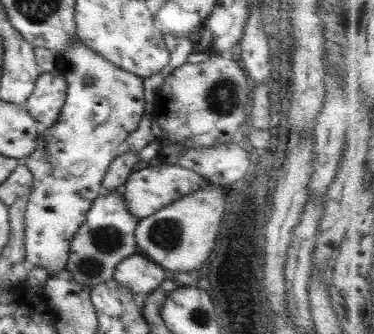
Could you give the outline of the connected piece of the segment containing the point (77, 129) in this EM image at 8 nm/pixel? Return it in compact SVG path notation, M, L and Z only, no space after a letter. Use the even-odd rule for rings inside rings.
M78 36L72 37L72 45L61 54L60 66L56 70L67 82L64 107L60 110L58 122L54 123L54 126L41 127L34 152L20 160L33 174L32 190L25 212L26 261L29 266L45 268L50 275L62 270L68 263L71 240L86 220L86 213L94 199L104 194L101 182L110 163L128 150L126 137L139 127L146 112L143 78L108 62L90 50L90 47L80 43ZM76 162L82 162L82 166L86 166L86 174L82 178L70 176L70 166Z

